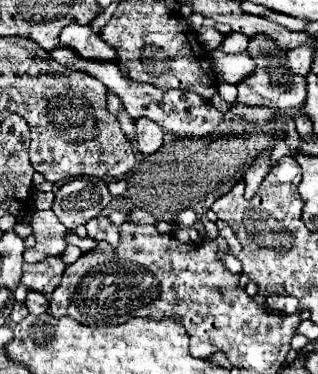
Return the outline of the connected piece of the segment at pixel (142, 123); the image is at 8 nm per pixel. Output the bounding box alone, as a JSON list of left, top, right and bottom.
[135,120,163,154]

